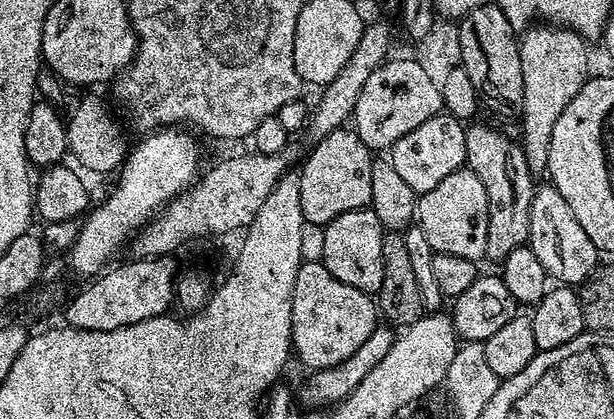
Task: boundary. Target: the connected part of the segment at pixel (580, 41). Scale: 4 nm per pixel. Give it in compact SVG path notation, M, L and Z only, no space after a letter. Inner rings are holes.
M535 23L522 30L518 38L521 55L521 83L525 83L523 96L523 136L521 144L527 166L539 175L547 168L549 139L553 139L553 126L561 119L561 111L569 107L573 95L589 80L587 73L588 42L572 29L550 23Z

